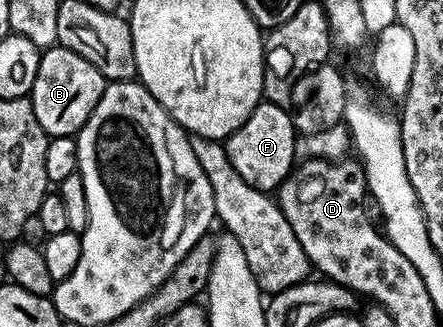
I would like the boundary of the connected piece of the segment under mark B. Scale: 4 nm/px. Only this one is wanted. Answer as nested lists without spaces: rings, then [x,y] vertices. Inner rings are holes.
[[[59,45],[47,48],[38,61],[38,77],[34,77],[30,96],[38,125],[42,125],[42,129],[50,137],[79,135],[90,113],[94,113],[94,105],[98,105],[105,86],[104,75],[98,73],[98,69],[94,69],[94,65],[86,61],[86,57],[78,57],[78,53]]]

